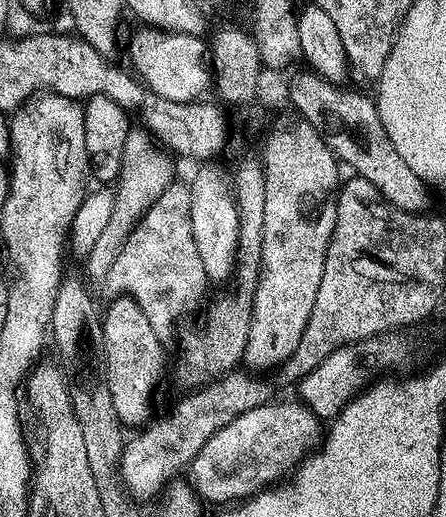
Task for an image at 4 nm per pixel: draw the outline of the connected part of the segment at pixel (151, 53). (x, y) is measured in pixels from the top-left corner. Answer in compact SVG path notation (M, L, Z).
M150 26L140 29L131 36L130 67L134 75L161 98L169 98L178 104L198 101L199 92L209 88L209 68L205 63L209 48L202 40L204 37L193 32L164 32Z

